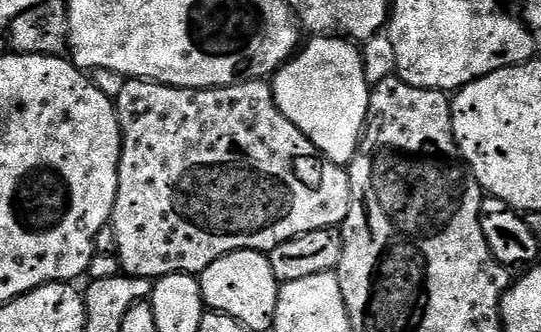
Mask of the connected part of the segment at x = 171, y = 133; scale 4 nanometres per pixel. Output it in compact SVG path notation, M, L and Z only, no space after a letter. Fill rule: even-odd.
M134 79L126 80L124 84L115 93L123 144L119 159L119 187L111 218L113 238L117 244L115 256L121 261L122 274L150 279L176 273L200 275L204 269L211 267L211 263L215 263L215 259L228 253L254 249L257 253L268 254L270 249L279 247L279 243L287 239L295 239L311 231L340 227L347 219L351 199L348 172L323 156L315 143L311 143L311 139L307 139L307 135L303 135L303 131L299 131L299 127L295 127L283 111L279 111L277 100L273 98L273 86L268 80L241 81L211 89L180 89L179 86L161 85L157 81Z

